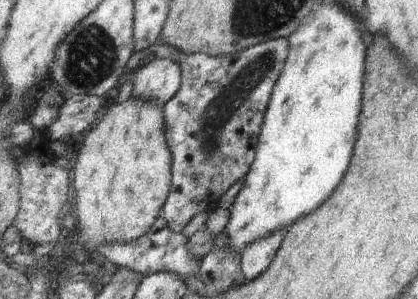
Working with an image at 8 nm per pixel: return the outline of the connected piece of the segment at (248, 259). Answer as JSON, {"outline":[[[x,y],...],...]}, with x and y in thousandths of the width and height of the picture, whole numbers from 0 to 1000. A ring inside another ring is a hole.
{"outline":[[[687,763],[665,766],[648,786],[598,813],[574,843],[579,910],[593,940],[612,936],[648,893],[675,823],[682,769]]]}

